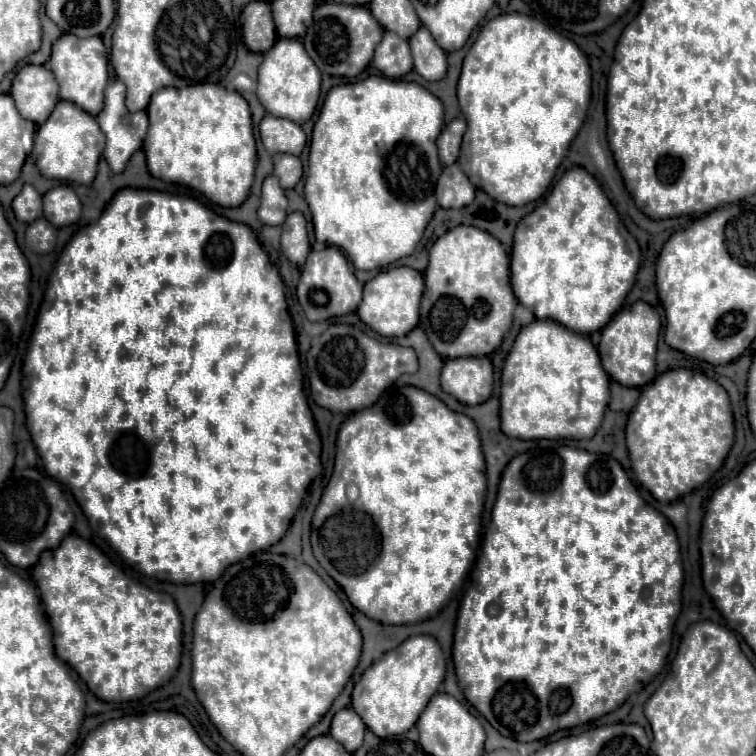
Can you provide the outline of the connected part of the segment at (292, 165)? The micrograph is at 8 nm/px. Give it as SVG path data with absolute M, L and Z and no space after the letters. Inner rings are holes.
M275 154L273 158L275 170L273 174L279 178L283 188L293 188L303 174L303 166L301 160L297 156L289 156L289 154Z

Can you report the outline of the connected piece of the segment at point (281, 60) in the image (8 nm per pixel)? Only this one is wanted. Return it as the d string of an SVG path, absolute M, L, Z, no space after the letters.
M277 40L277 44L265 54L263 64L259 66L259 88L257 98L265 110L273 116L285 116L295 124L303 124L315 112L321 88L321 72L307 56L303 44L293 40Z

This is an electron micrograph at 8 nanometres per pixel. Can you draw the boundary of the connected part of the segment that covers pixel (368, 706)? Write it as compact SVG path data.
M411 636L391 650L379 664L367 668L353 688L353 710L365 720L365 726L381 736L397 736L407 732L417 716L425 710L429 698L439 690L445 678L443 650L433 636Z

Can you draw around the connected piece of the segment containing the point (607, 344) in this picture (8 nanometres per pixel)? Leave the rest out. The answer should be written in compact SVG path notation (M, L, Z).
M643 300L623 308L613 316L613 320L603 328L599 342L599 356L605 372L623 386L641 388L655 378L655 352L659 340L661 320L659 314Z

